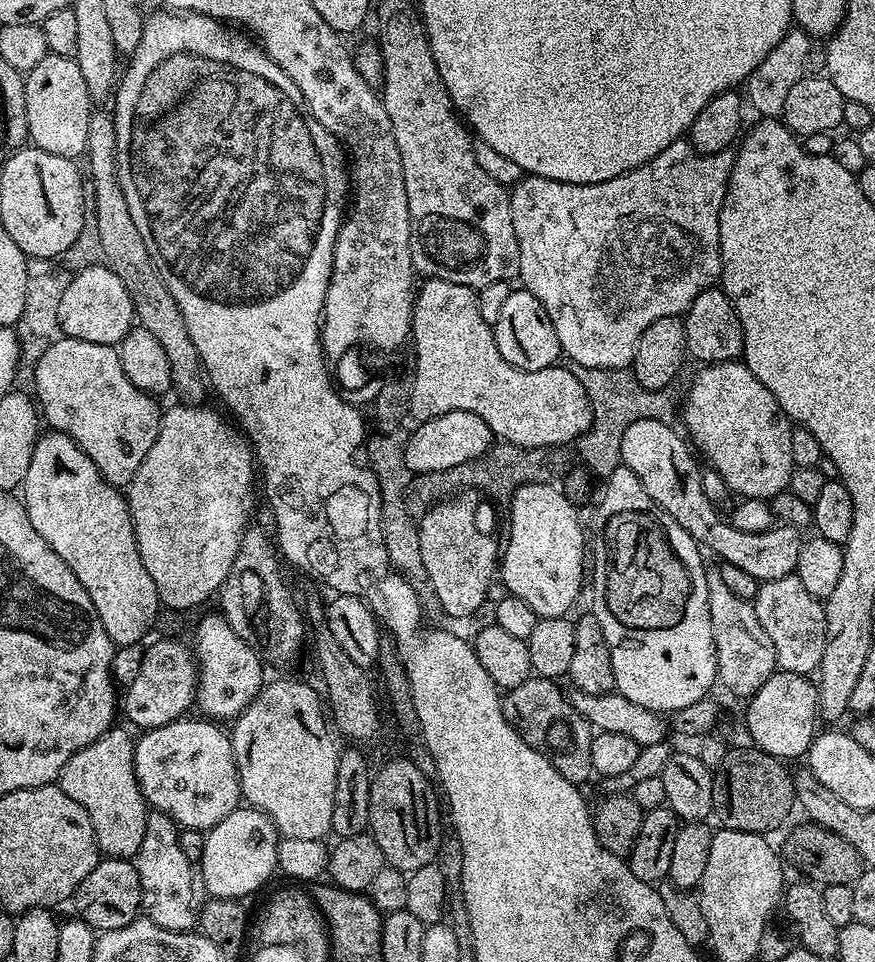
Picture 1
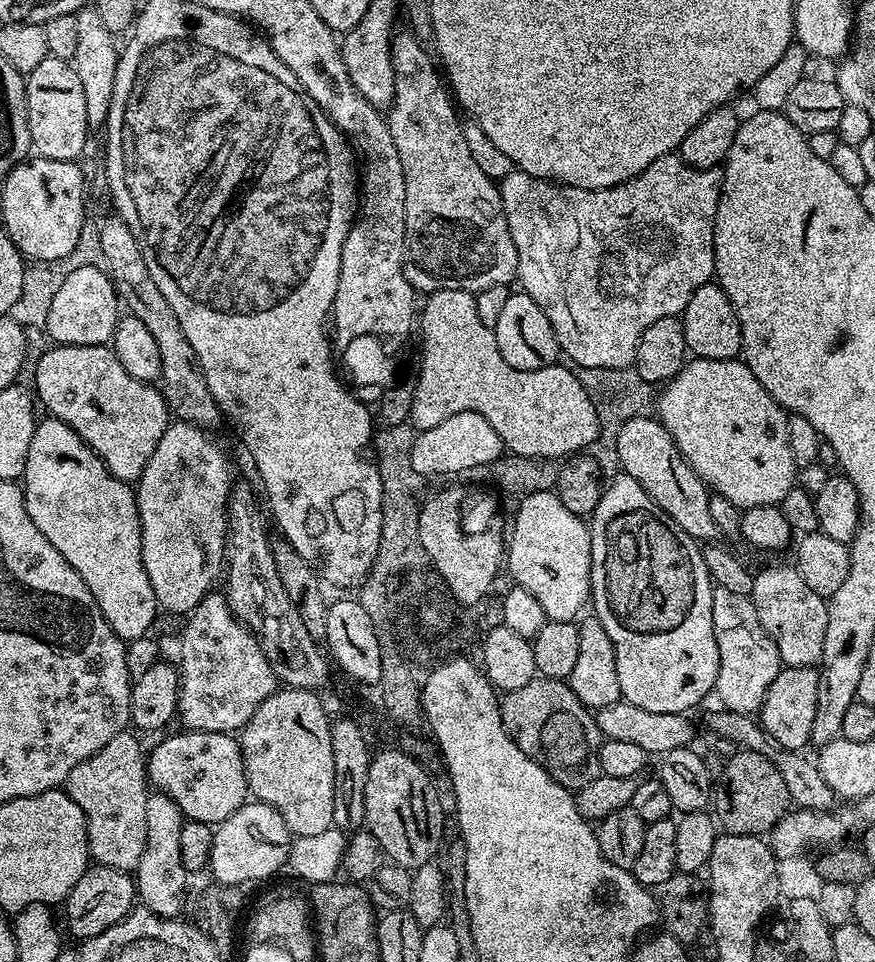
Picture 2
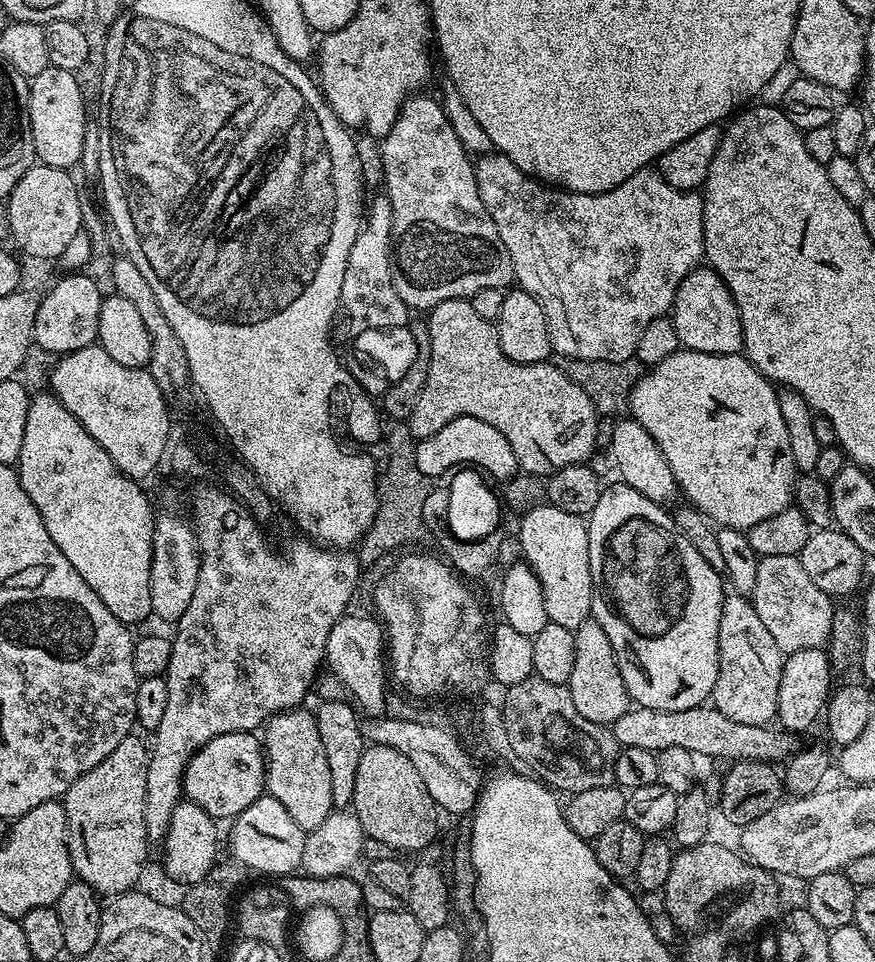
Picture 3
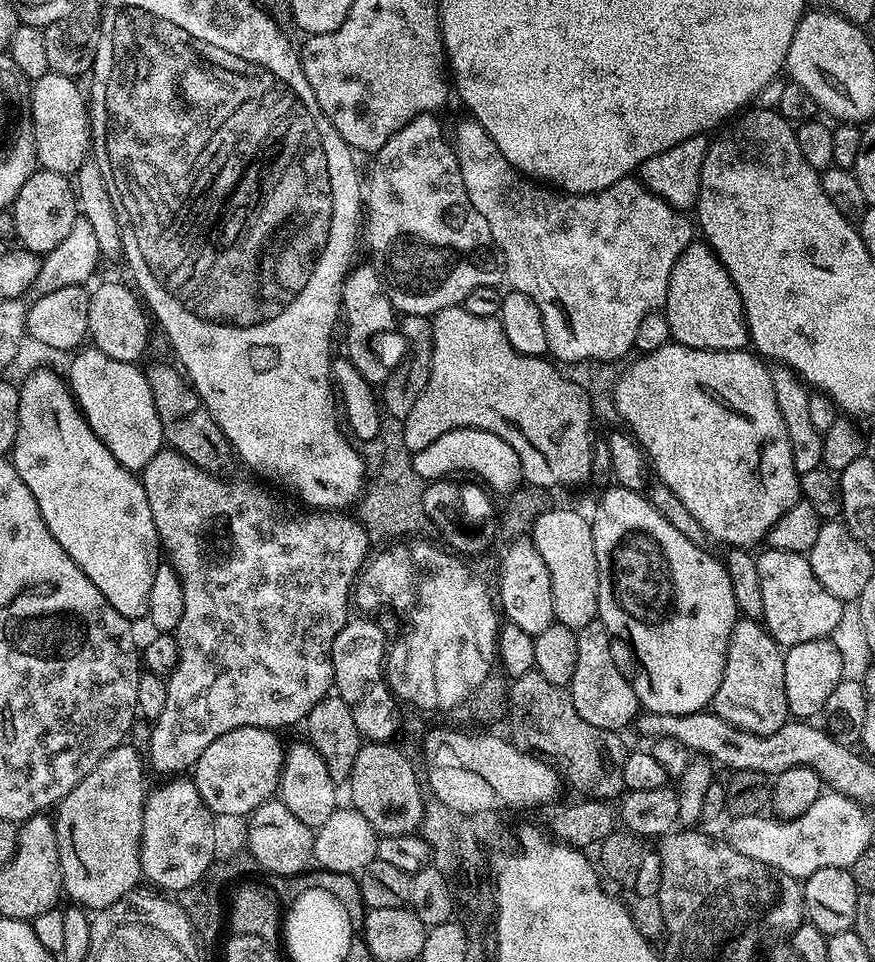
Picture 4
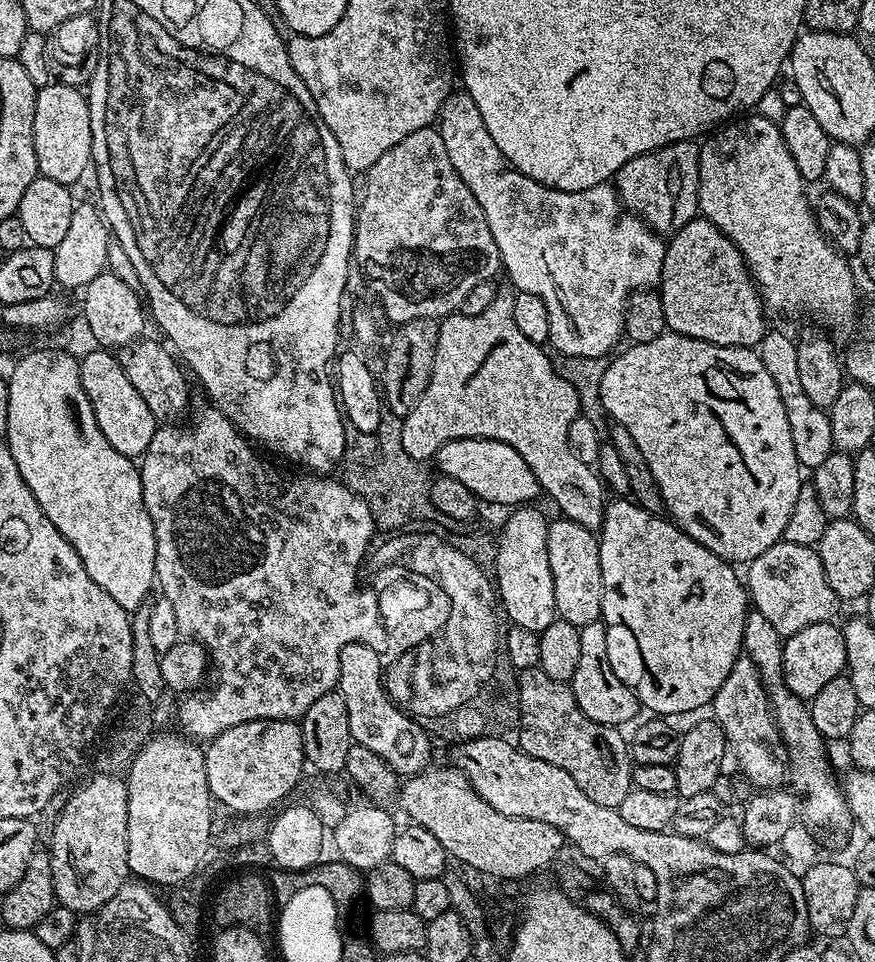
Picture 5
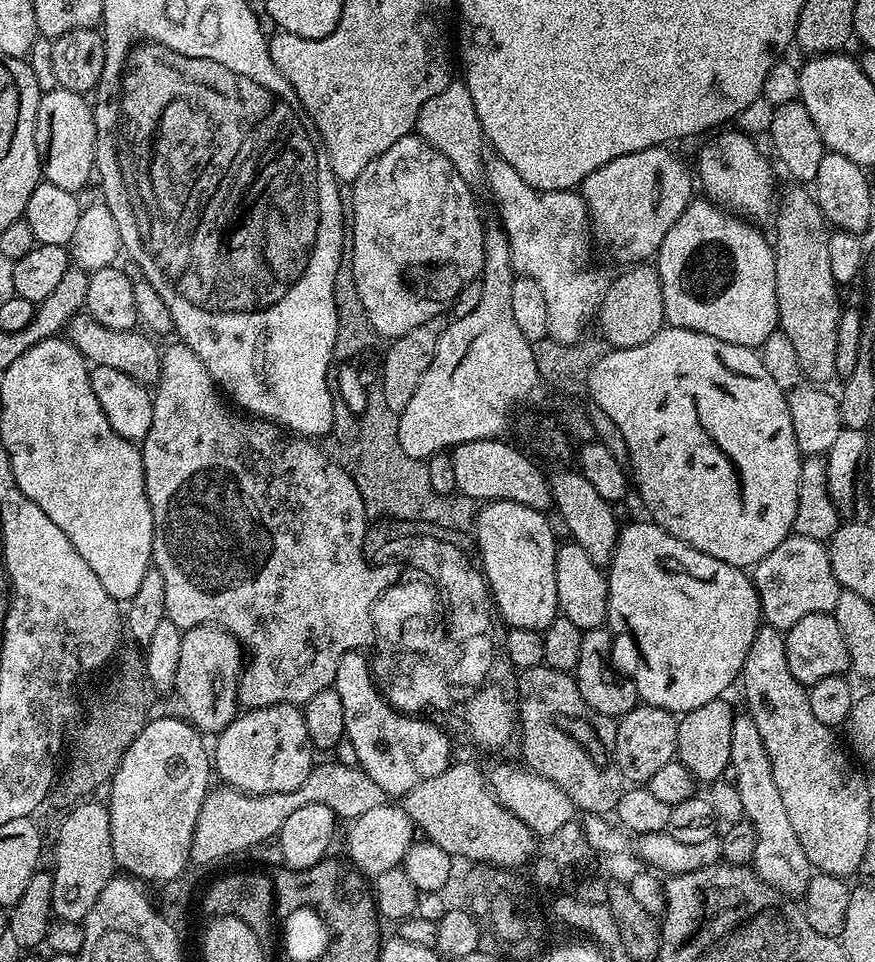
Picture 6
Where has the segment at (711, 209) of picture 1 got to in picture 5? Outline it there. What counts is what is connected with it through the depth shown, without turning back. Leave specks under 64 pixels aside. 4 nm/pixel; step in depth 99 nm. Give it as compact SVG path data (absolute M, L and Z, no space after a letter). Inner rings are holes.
M463 90L453 91L448 101L440 108L438 117L438 131L442 142L446 142L446 154L450 154L450 163L453 164L454 170L470 186L470 194L478 198L478 206L482 206L482 214L486 214L486 226L490 226L490 234L494 234L494 242L500 251L500 262L503 271L508 271L511 287L516 292L525 292L526 294L538 294L542 302L546 302L546 314L550 314L550 334L548 335L548 344L556 347L555 351L561 356L582 355L587 358L598 358L599 356L608 356L613 351L619 340L624 336L624 309L628 306L628 300L634 292L643 292L652 290L660 283L662 274L662 262L664 261L664 249L666 240L659 232L652 231L640 217L633 212L628 211L620 202L620 197L616 195L616 189L611 183L590 186L590 190L581 192L563 192L542 186L534 182L534 178L526 178L517 168L513 168L509 160L504 158L502 150L498 150L494 138L490 138L490 130L486 130L486 122L482 122L482 113L478 111L478 106L474 103L474 98Z

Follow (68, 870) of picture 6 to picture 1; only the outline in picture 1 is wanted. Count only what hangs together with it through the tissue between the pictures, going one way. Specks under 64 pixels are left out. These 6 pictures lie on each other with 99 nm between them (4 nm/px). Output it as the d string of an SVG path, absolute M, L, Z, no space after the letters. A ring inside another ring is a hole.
M113 726L94 742L90 742L90 746L79 748L70 758L70 762L66 762L58 781L61 790L70 794L70 798L74 798L74 802L81 804L90 814L90 822L96 831L96 845L108 858L135 857L138 846L142 846L142 838L146 834L146 818L150 811L136 777L134 740L133 737L128 737L129 729L124 728Z

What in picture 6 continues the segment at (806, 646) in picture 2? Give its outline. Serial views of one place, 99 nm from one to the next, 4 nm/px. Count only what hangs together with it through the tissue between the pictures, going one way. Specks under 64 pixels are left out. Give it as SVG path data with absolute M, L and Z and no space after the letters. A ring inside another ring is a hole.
M789 534L782 542L778 542L778 546L774 546L774 550L770 550L770 554L762 558L762 562L754 565L754 583L756 593L760 595L760 611L763 619L771 627L781 630L794 626L794 622L806 618L806 614L835 613L838 606L838 594L841 590L838 578L834 578L827 543L795 534Z

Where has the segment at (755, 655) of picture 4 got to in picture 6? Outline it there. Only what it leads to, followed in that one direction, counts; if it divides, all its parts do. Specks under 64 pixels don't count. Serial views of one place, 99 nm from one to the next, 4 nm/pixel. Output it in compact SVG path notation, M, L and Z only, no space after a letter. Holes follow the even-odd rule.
M737 714L734 718L734 735L730 738L731 775L742 798L742 810L745 817L756 827L756 845L752 855L751 867L755 868L770 884L783 890L793 898L803 897L810 878L814 875L812 863L806 858L798 834L794 834L794 825L790 823L790 814L782 803L782 794L774 782L774 770L770 766L770 754L766 754L766 742L758 734L758 726L749 714Z

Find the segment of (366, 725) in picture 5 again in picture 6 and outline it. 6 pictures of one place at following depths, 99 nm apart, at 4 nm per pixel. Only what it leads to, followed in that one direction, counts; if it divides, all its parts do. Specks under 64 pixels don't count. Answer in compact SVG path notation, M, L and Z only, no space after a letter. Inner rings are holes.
M356 650L344 655L338 662L334 687L338 698L342 698L342 714L346 718L344 734L354 742L357 765L370 774L390 798L402 798L420 782L442 774L442 770L453 763L453 741L449 733L427 718L397 712L373 680L367 655Z

